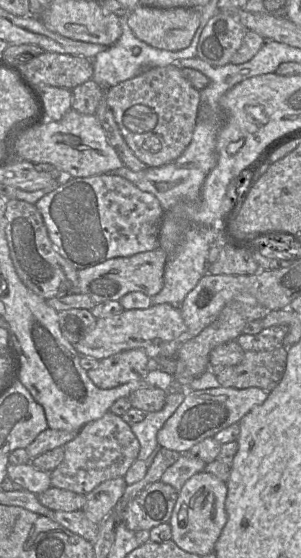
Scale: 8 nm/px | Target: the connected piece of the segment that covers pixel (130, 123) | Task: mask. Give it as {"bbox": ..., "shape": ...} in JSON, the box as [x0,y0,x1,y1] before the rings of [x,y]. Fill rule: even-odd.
{"bbox":[105,65,200,167],"shape":[[[176,65],[145,69],[138,76],[105,90],[105,99],[119,130],[134,155],[148,167],[160,167],[176,160],[190,144],[198,120],[200,91],[194,88]]]}

